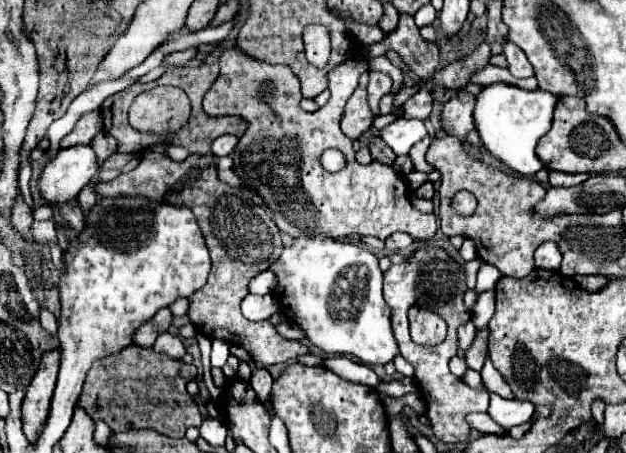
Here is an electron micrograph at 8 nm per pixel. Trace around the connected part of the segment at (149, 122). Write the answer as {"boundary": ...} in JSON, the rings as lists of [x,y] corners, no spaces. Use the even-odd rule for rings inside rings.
{"boundary":[[[153,87],[139,93],[129,107],[129,123],[135,129],[157,135],[179,129],[189,117],[189,99],[177,87]]]}

